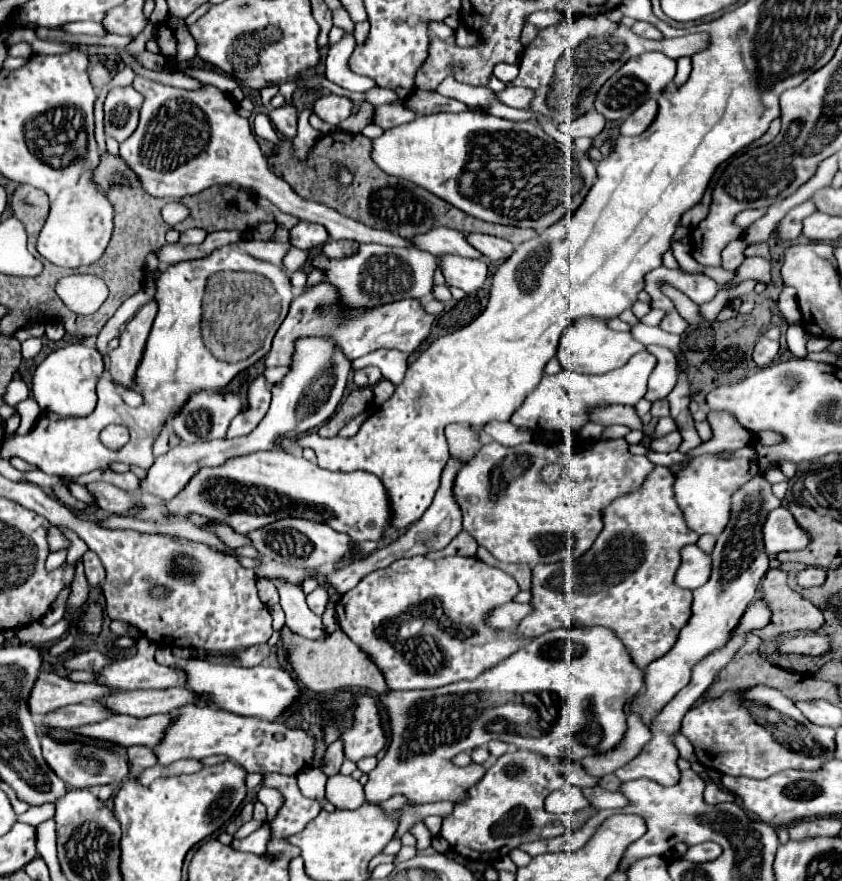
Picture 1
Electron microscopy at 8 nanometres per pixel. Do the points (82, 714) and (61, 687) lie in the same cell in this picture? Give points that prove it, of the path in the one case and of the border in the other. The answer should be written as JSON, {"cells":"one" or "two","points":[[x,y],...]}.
{"cells":"two","points":[[41,718],[52,713],[52,711],[57,711],[60,707],[89,703],[95,700],[101,701]]}

